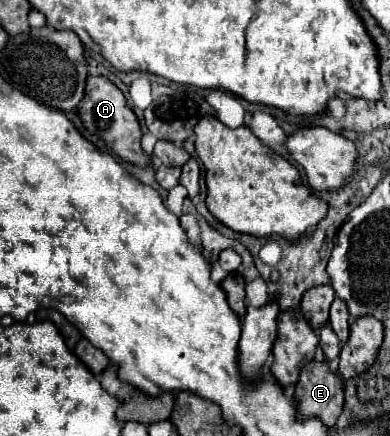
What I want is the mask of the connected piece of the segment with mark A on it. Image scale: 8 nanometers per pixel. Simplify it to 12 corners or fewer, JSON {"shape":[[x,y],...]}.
{"shape":[[88,76],[78,114],[124,162],[152,160],[124,94]]}

